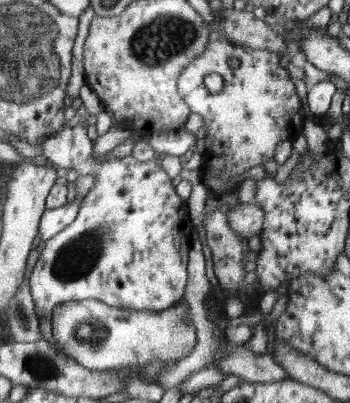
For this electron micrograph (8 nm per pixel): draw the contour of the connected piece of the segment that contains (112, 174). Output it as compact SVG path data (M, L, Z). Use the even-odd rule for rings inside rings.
M78 122L73 123L69 128L63 128L62 131L48 138L42 143L42 156L40 160L44 163L54 166L64 166L68 170L75 169L81 176L86 174L92 174L94 176L94 187L82 198L81 209L78 211L77 217L69 225L66 226L61 233L56 234L52 239L45 241L44 248L39 252L39 258L32 267L30 272L30 293L32 293L32 299L34 301L34 309L38 313L39 318L42 316L48 316L54 311L54 307L61 305L62 303L68 303L72 301L84 301L84 300L100 300L104 303L110 304L112 307L132 309L138 311L162 311L169 309L176 305L176 301L182 297L184 293L184 285L186 285L186 265L188 265L188 241L184 239L184 225L180 223L184 211L180 209L180 205L184 205L184 201L178 197L176 193L176 187L170 185L170 179L168 179L168 173L164 173L158 162L152 159L148 162L135 161L131 156L121 158L113 158L108 161L100 161L91 157L93 145L91 139L86 134L87 129L81 126Z

